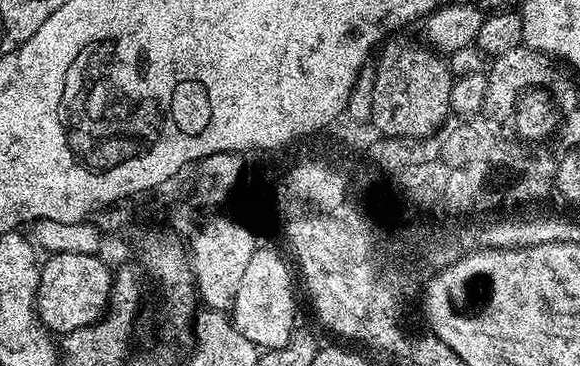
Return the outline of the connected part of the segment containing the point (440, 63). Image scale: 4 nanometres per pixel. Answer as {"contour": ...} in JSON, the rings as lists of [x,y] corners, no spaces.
{"contour":[[[391,41],[379,50],[380,62],[374,70],[371,124],[376,124],[385,137],[428,138],[450,117],[454,78],[448,69],[448,62],[427,44]]]}

